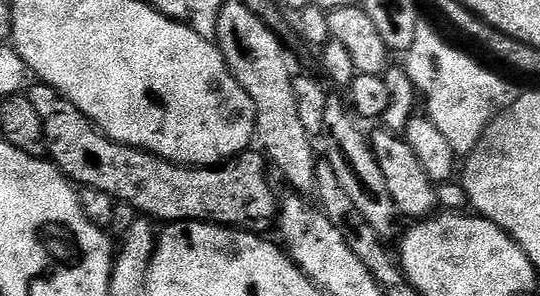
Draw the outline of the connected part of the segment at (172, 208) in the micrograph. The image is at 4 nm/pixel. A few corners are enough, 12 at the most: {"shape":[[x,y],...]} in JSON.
{"shape":[[30,88],[50,162],[163,225],[272,230],[280,200],[248,149],[218,167],[113,141]]}

